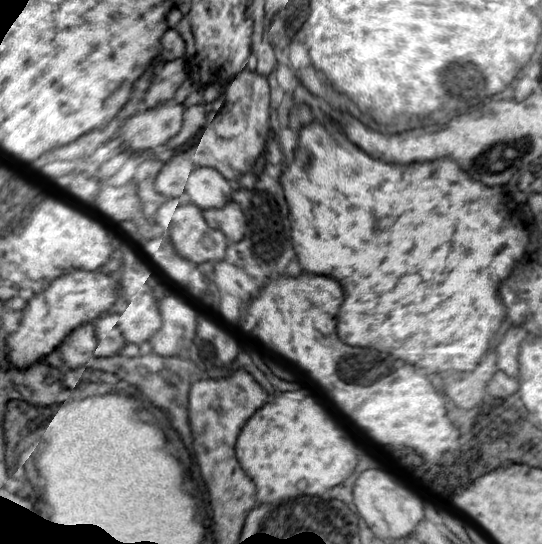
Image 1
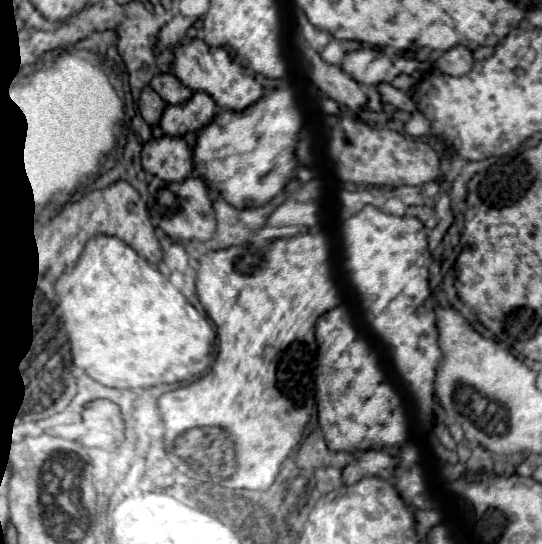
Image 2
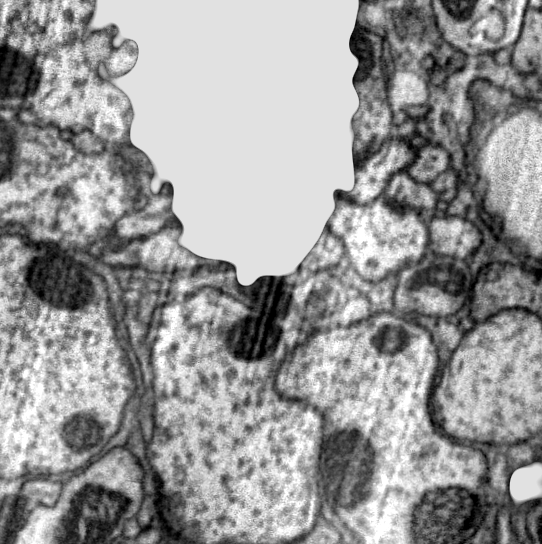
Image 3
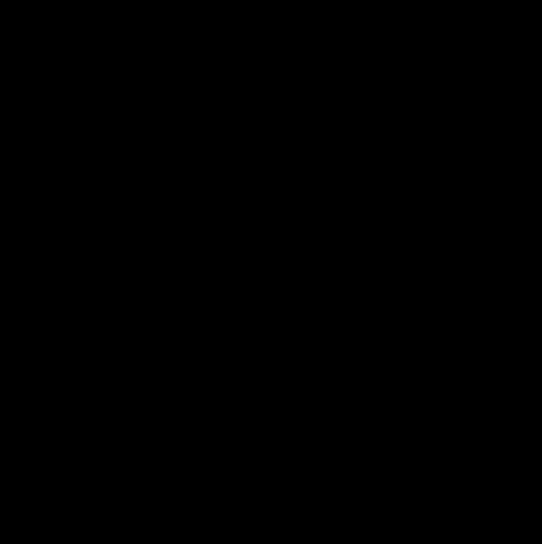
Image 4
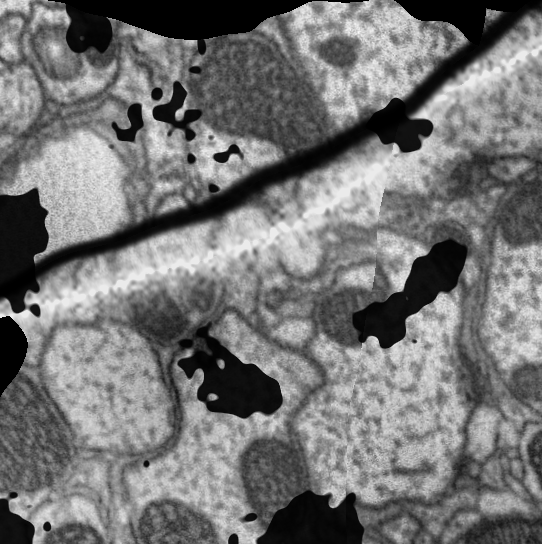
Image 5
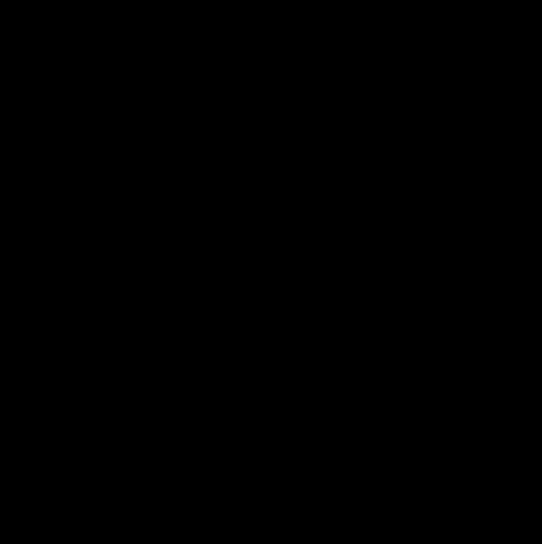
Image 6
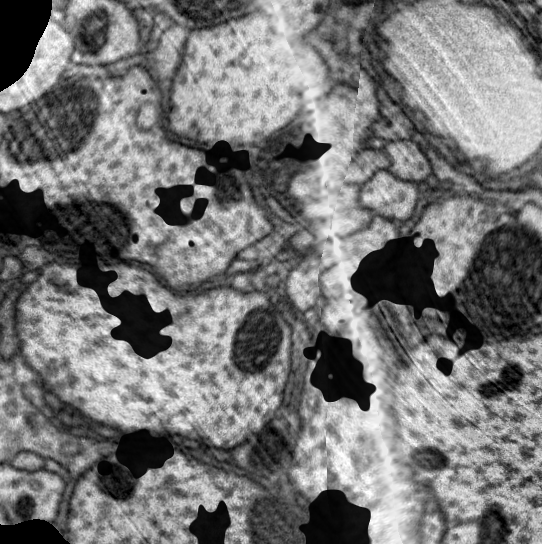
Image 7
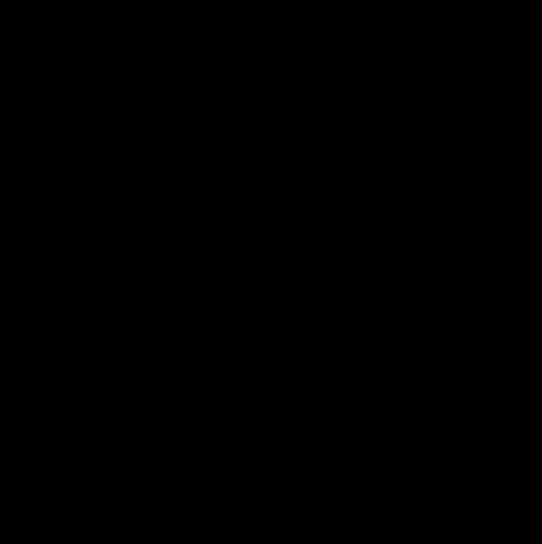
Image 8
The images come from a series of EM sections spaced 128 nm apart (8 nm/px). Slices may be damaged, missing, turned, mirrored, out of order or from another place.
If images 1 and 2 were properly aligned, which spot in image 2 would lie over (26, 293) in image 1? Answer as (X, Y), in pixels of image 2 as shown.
(198, 24)

